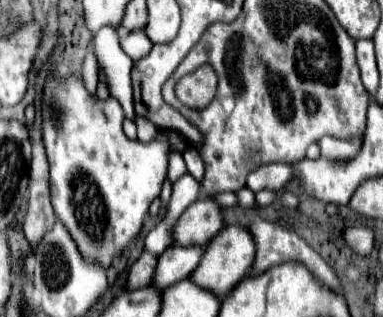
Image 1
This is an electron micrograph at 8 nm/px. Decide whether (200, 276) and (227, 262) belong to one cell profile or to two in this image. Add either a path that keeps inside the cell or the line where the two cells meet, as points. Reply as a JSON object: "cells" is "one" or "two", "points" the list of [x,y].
{"cells":"one","points":[[206,276],[224,272]]}

